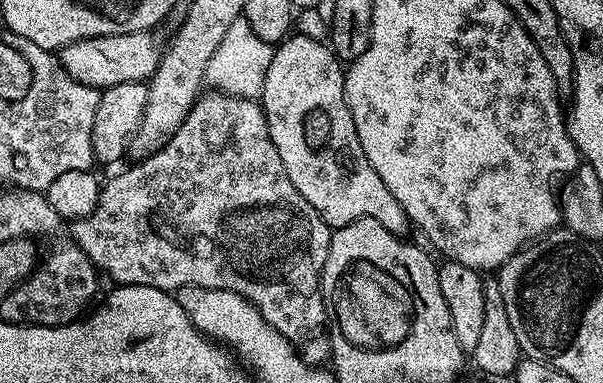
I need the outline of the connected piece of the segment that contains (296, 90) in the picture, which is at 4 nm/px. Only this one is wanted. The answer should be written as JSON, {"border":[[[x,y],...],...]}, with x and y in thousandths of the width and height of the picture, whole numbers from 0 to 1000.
{"border":[[[479,89],[449,136],[448,180],[441,180],[438,230],[428,251],[448,337],[448,368],[454,368],[454,389],[461,389],[461,410],[468,410],[468,431],[474,431],[474,462],[488,473],[488,493],[494,493],[494,504],[514,525],[517,543],[552,598],[572,593],[575,582],[595,572],[624,572],[627,587],[640,587],[647,608],[675,616],[680,603],[677,561],[667,535],[660,535],[653,504],[640,493],[633,462],[620,452],[620,431],[607,420],[607,399],[600,399],[600,379],[587,337],[587,305],[580,305],[570,251],[572,178],[542,110],[529,112],[511,91],[491,89]]]}

